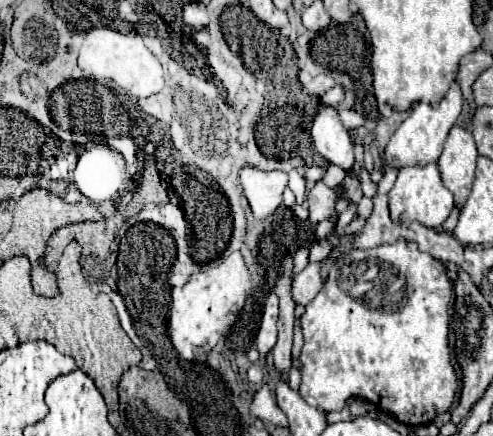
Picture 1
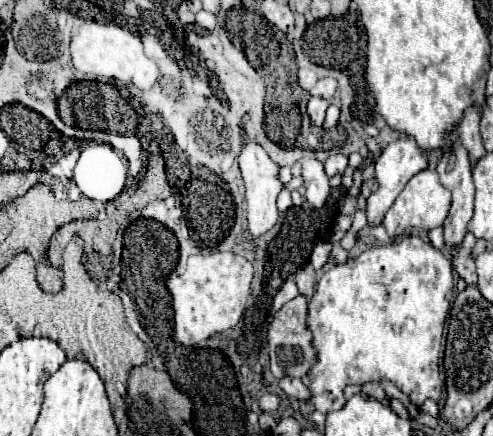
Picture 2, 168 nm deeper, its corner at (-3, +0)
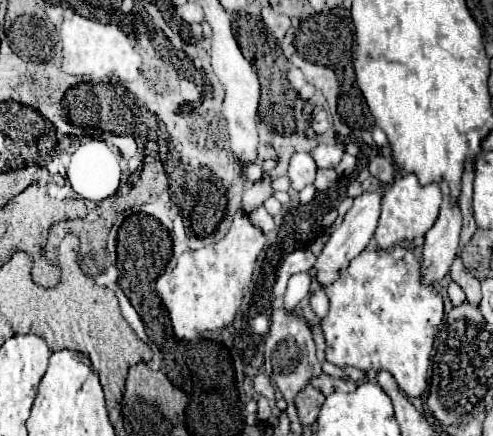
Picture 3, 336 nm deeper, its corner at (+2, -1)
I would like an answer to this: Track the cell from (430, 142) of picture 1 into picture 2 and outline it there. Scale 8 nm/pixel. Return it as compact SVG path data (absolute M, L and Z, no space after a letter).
M400 137L398 141L390 143L382 155L376 159L376 179L378 179L378 189L374 193L368 195L366 199L366 221L368 227L376 227L382 223L386 211L392 207L392 203L396 201L396 197L400 195L400 191L404 189L404 185L410 181L412 175L416 175L418 171L428 167L428 155L424 151L420 151L420 147L416 145L416 141L412 141L410 137Z

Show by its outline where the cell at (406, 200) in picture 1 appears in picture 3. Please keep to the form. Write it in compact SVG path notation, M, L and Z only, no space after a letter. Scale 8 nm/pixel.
M403 174L393 182L391 188L385 190L383 196L383 210L379 218L379 226L375 230L375 240L381 248L391 248L401 242L411 242L417 236L423 236L437 220L439 206L441 206L441 190L437 182L419 184L415 174Z

